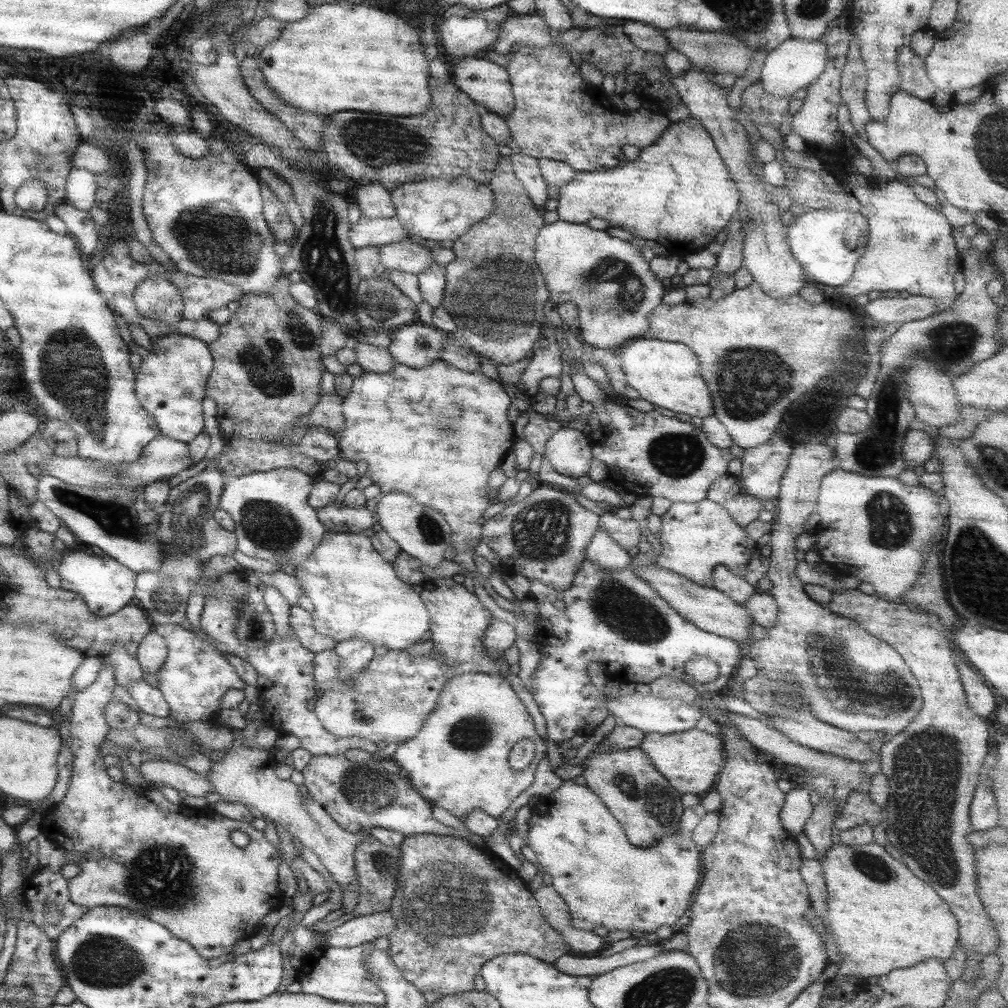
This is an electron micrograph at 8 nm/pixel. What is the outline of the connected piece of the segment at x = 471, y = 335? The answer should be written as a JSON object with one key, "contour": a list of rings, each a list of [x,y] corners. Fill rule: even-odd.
{"contour":[[[506,159],[502,160],[500,164],[497,165],[496,170],[493,173],[492,180],[490,181],[491,190],[493,191],[495,197],[495,207],[492,214],[488,215],[488,218],[478,221],[473,224],[462,236],[458,237],[454,241],[452,250],[454,251],[455,257],[452,262],[445,264],[443,266],[446,286],[445,286],[445,297],[441,302],[441,306],[451,314],[452,320],[456,324],[458,331],[462,331],[464,338],[464,345],[472,350],[475,354],[481,354],[485,358],[493,361],[494,364],[516,364],[519,360],[522,360],[529,354],[530,351],[537,348],[537,342],[543,337],[544,323],[546,322],[546,317],[544,316],[544,304],[549,299],[549,290],[542,278],[541,272],[538,270],[537,264],[534,260],[535,253],[535,238],[539,233],[539,230],[545,225],[542,219],[542,215],[538,213],[538,209],[534,206],[534,203],[530,200],[530,197],[526,195],[524,188],[518,181],[514,174],[513,166]]]}

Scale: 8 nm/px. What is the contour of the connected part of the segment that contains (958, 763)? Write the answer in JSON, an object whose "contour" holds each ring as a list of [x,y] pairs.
{"contour":[[[858,588],[832,592],[828,608],[844,618],[858,622],[868,634],[887,642],[905,660],[908,670],[917,679],[923,700],[921,709],[902,732],[884,742],[878,750],[881,771],[889,782],[889,795],[884,810],[887,814],[886,836],[890,846],[900,852],[900,860],[918,878],[932,886],[948,904],[957,918],[959,943],[967,957],[968,954],[975,954],[977,958],[986,957],[988,952],[999,945],[999,938],[993,920],[988,916],[978,894],[975,852],[967,836],[973,831],[968,809],[980,780],[984,759],[989,753],[989,723],[968,704],[960,681],[960,671],[950,647],[951,635],[933,612],[917,610],[904,603],[881,600],[874,595],[864,594]]]}

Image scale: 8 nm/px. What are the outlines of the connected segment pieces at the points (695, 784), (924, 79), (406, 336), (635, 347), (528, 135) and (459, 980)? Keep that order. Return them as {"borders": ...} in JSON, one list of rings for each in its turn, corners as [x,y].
{"borders":[[[[695,726],[679,733],[646,734],[638,748],[650,757],[656,770],[681,794],[705,795],[723,767],[722,740],[718,735],[708,734]]],[[[902,46],[896,56],[896,67],[900,72],[899,90],[916,98],[932,99],[936,86],[926,75],[924,60],[917,56],[909,46]]],[[[406,325],[392,333],[387,349],[397,363],[422,367],[441,359],[445,340],[447,335],[433,327]]],[[[634,339],[618,349],[622,370],[627,384],[638,390],[641,398],[654,406],[662,406],[691,417],[706,418],[713,415],[713,402],[710,390],[700,378],[700,362],[688,346],[679,342],[664,342],[663,339]]],[[[555,44],[544,48],[520,45],[516,54],[510,54],[505,70],[512,83],[514,109],[503,119],[510,129],[513,147],[538,160],[547,158],[566,163],[577,173],[616,168],[622,164],[620,158],[623,156],[623,146],[636,146],[640,149],[650,146],[672,124],[666,114],[655,114],[642,107],[624,116],[608,102],[609,96],[600,88],[584,82],[579,68],[572,62],[571,54]]],[[[419,834],[405,837],[400,848],[400,872],[397,877],[395,895],[388,910],[395,918],[397,928],[388,936],[390,946],[386,952],[390,955],[392,962],[400,969],[402,976],[410,984],[415,984],[422,993],[432,991],[438,995],[455,995],[466,991],[474,991],[474,978],[479,974],[481,968],[486,962],[501,954],[530,954],[542,962],[554,963],[562,955],[568,955],[568,952],[570,952],[571,948],[564,940],[564,937],[543,918],[528,882],[521,879],[517,875],[517,871],[512,870],[499,856],[489,853],[486,848],[472,845],[470,841],[466,841],[464,838],[461,839],[458,836],[440,836],[435,834]]]]}

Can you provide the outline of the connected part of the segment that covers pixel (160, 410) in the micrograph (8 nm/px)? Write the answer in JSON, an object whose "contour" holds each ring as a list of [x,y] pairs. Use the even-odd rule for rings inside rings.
{"contour":[[[168,334],[152,341],[150,354],[135,374],[135,393],[140,406],[156,421],[160,434],[178,442],[190,442],[204,431],[202,400],[206,398],[205,386],[213,369],[213,356],[207,342]]]}

